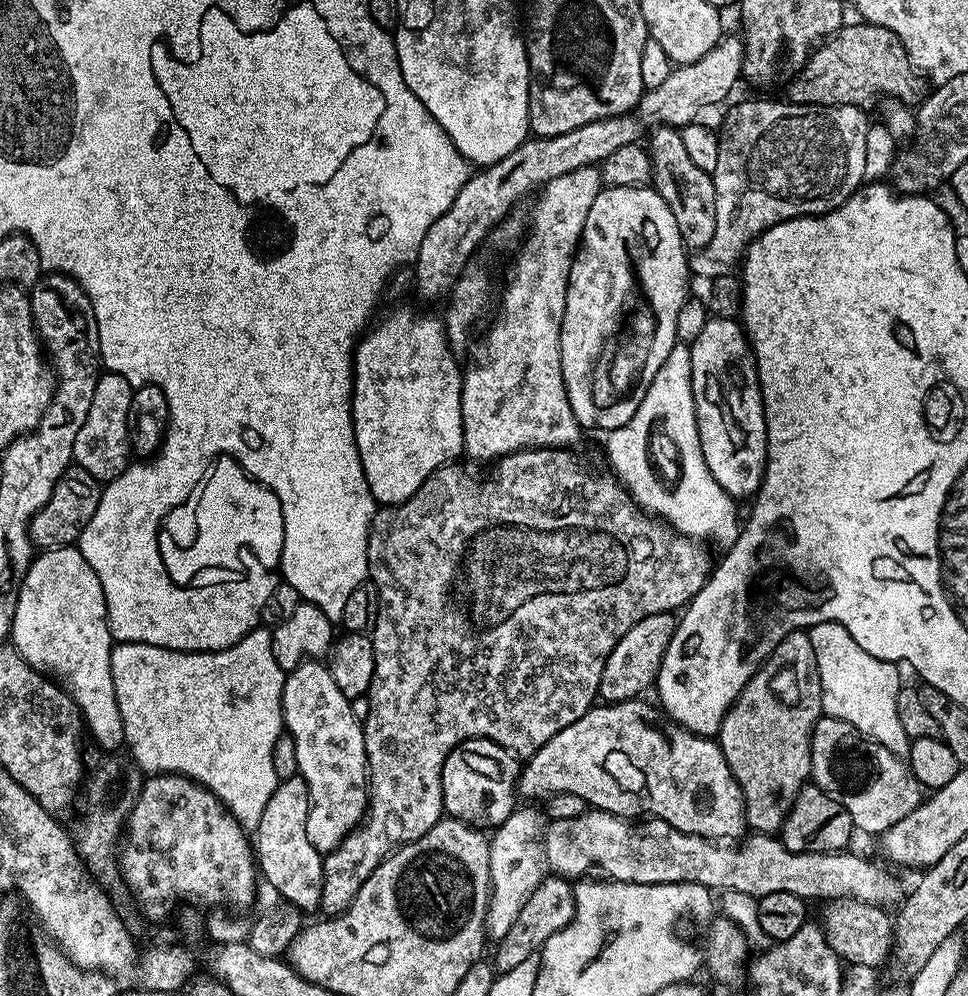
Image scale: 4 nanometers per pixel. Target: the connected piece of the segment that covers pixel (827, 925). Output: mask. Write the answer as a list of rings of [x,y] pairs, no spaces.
[[[845,896],[840,900],[827,901],[823,908],[825,910],[820,920],[824,929],[824,937],[837,957],[852,966],[862,965],[877,969],[883,967],[889,961],[893,948],[894,920],[885,909],[876,907],[872,903],[862,902],[854,898],[846,898]]]

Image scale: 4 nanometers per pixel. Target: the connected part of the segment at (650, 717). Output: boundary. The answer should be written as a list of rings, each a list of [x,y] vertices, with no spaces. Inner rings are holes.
[[[637,698],[612,703],[604,702],[599,706],[589,708],[586,714],[582,714],[582,718],[578,718],[578,722],[570,722],[570,726],[566,726],[566,730],[558,730],[558,734],[554,734],[554,738],[550,738],[550,742],[546,742],[546,746],[542,746],[532,756],[527,757],[526,763],[521,767],[520,779],[518,781],[519,795],[521,797],[541,796],[541,798],[544,798],[554,792],[578,794],[578,798],[585,800],[593,809],[602,812],[613,812],[615,816],[640,818],[647,814],[649,817],[657,820],[664,820],[667,824],[674,826],[678,830],[706,836],[710,840],[743,837],[746,832],[744,795],[734,778],[734,774],[730,770],[730,766],[726,762],[726,758],[722,754],[719,743],[715,739],[706,736],[693,736],[681,724],[665,718],[662,715],[661,709],[655,703],[652,703],[653,705],[647,704],[646,701],[647,699]]]

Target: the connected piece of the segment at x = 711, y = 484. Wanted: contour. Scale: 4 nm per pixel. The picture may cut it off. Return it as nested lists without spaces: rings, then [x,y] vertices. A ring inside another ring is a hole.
[[[678,342],[670,350],[666,362],[662,362],[662,370],[654,374],[654,382],[646,390],[646,398],[634,410],[634,418],[626,422],[626,426],[613,428],[607,433],[608,441],[604,448],[608,451],[607,467],[611,469],[617,480],[628,490],[632,501],[641,510],[659,518],[675,532],[683,536],[691,536],[697,542],[713,540],[716,544],[730,546],[736,541],[741,525],[736,524],[737,501],[714,482],[714,474],[710,474],[710,466],[706,466],[706,458],[702,458],[702,446],[698,438],[698,422],[696,407],[692,393],[692,375],[690,374],[691,347],[687,343]],[[658,427],[676,443],[680,451],[680,481],[673,492],[656,477],[656,468],[648,457],[648,439],[652,436],[652,428]]]

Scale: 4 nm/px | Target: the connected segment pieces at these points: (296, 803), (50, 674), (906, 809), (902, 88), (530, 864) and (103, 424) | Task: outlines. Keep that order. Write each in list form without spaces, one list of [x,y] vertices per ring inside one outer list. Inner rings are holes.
[[[299,774],[277,783],[274,794],[266,804],[259,819],[259,826],[254,830],[254,855],[257,859],[257,869],[261,877],[282,896],[287,903],[308,913],[317,911],[321,902],[322,885],[324,885],[323,855],[314,850],[306,835],[306,818],[309,817],[309,787]]]
[[[79,547],[50,548],[41,551],[33,559],[18,590],[10,644],[31,668],[43,672],[45,677],[51,678],[68,693],[68,697],[79,708],[87,731],[88,728],[92,731],[92,738],[103,753],[112,754],[125,747],[122,714],[118,710],[118,698],[114,694],[114,682],[110,674],[114,641],[112,631],[108,629],[106,598],[102,582],[98,582],[98,574],[94,574],[90,562],[86,562]]]
[[[821,715],[812,731],[811,779],[830,798],[834,798],[852,816],[853,825],[864,832],[883,834],[890,826],[901,821],[915,810],[924,799],[923,785],[911,775],[905,761],[878,742],[869,740],[850,722],[842,722],[833,716]]]
[[[845,23],[834,35],[823,41],[809,56],[804,67],[787,81],[789,105],[851,106],[864,110],[872,96],[905,102],[921,99],[925,81],[921,73],[913,68],[912,60],[898,34],[882,26],[855,23]]]
[[[517,807],[516,811],[502,822],[490,836],[488,852],[490,854],[490,882],[492,896],[488,899],[486,914],[486,936],[489,941],[498,942],[514,926],[514,918],[518,918],[522,906],[526,906],[526,898],[534,894],[534,890],[546,875],[546,853],[542,837],[546,831],[546,820],[532,808]]]
[[[105,371],[94,386],[94,398],[90,401],[90,414],[74,438],[73,461],[82,470],[86,470],[95,480],[107,482],[117,480],[130,463],[128,447],[128,415],[130,398],[134,389],[117,372]],[[129,456],[129,457],[128,457]]]

